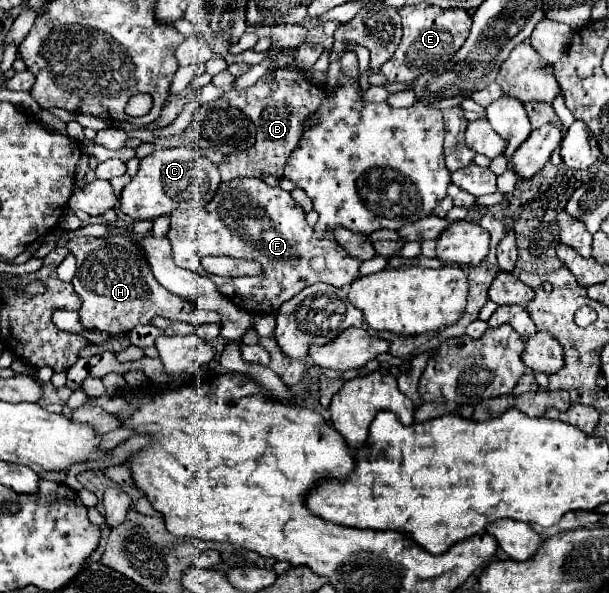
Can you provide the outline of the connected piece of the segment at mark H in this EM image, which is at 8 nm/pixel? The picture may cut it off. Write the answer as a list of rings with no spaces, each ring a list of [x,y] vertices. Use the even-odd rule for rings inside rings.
[[[127,233],[113,237],[75,237],[67,243],[69,253],[77,259],[77,273],[73,277],[73,289],[81,299],[79,321],[85,329],[99,329],[111,335],[129,333],[137,323],[149,323],[161,315],[169,321],[187,321],[191,325],[219,323],[219,315],[191,307],[187,299],[171,295],[153,277],[145,257],[137,253],[137,243]]]

